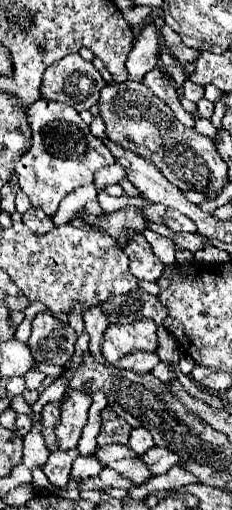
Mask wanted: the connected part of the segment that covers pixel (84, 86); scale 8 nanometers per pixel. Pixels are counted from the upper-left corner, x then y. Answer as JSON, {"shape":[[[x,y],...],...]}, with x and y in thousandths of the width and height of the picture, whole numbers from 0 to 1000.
{"shape":[[[297,106],[194,137],[177,188],[280,200],[332,220],[358,220],[427,200],[444,169],[453,157],[392,122],[358,118],[341,106]]]}

